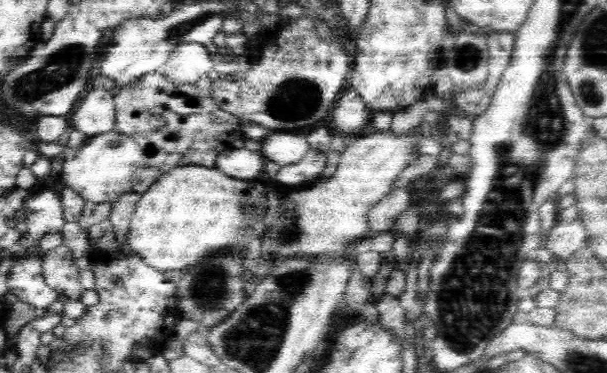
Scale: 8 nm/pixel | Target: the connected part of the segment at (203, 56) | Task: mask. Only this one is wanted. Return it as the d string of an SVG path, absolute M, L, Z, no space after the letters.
M200 43L178 45L164 67L164 75L168 75L173 83L194 84L194 81L212 69L212 59L208 52Z

